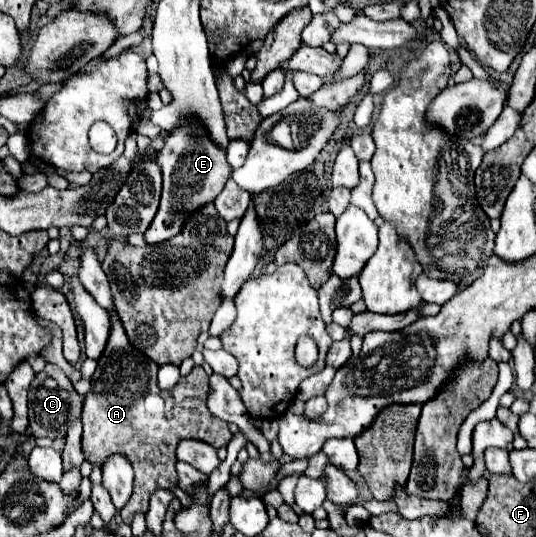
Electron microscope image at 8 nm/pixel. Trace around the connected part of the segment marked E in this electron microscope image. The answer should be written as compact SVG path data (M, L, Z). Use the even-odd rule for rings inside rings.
M193 115L181 119L179 125L167 133L165 145L157 153L157 163L163 171L163 195L159 211L149 231L145 231L145 241L149 245L175 237L181 231L187 213L213 201L231 175L231 167L227 163L227 151L213 143L213 139L205 129L205 123Z

